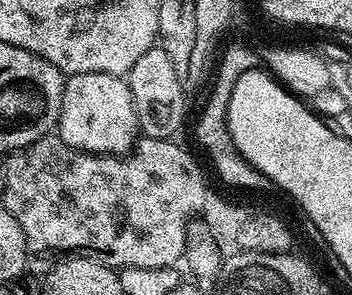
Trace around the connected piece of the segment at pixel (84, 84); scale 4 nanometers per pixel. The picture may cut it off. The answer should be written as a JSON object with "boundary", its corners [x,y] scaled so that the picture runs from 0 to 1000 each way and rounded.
{"boundary":[[[267,241],[193,258],[185,275],[173,390],[162,400],[159,441],[182,485],[227,512],[253,512],[261,525],[349,525],[375,515],[378,488],[395,468],[395,434],[364,278],[341,254]]]}

